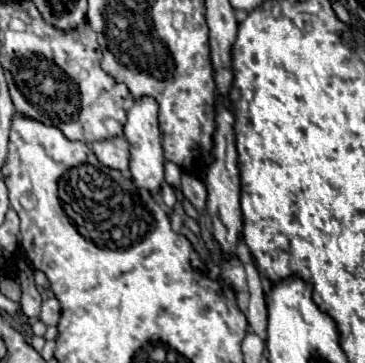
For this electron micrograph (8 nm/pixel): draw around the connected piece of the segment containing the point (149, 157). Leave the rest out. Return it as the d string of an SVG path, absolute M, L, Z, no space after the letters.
M141 98L141 102L135 102L133 108L127 114L125 124L125 138L129 142L129 170L131 170L131 182L137 188L143 188L151 194L157 194L163 184L163 148L161 148L161 132L157 124L157 102L153 98Z

